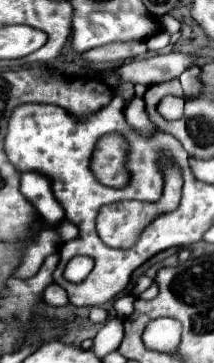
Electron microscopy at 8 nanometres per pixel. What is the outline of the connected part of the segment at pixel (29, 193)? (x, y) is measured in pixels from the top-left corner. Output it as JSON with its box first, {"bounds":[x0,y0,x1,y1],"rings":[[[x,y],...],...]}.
{"bounds":[21,173,65,227],"rings":[[[23,173],[21,175],[21,193],[37,209],[37,215],[41,217],[41,221],[47,223],[49,227],[57,225],[65,217],[63,207],[55,201],[51,183],[45,175]]]}

